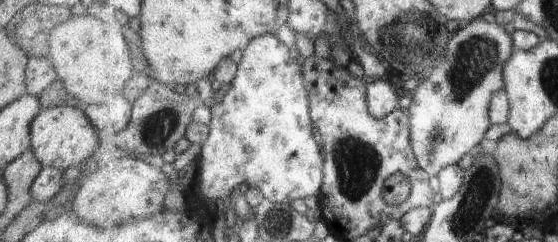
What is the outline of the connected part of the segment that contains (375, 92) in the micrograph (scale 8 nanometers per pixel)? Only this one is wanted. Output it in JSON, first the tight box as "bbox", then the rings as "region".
{"bbox":[368,80,401,119],"region":[[[373,80],[368,85],[368,98],[371,113],[377,119],[383,119],[401,108],[401,95],[387,80]]]}

